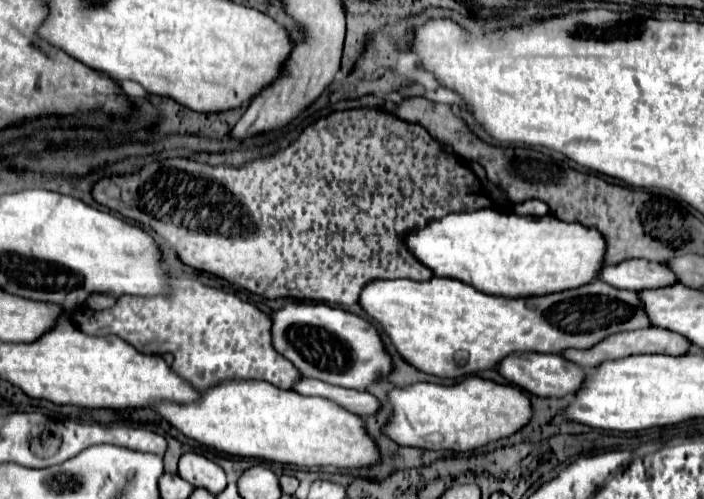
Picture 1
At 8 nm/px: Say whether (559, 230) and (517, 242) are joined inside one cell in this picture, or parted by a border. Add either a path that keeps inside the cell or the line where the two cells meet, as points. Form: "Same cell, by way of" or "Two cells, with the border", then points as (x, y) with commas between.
Same cell, by way of (538, 229)

